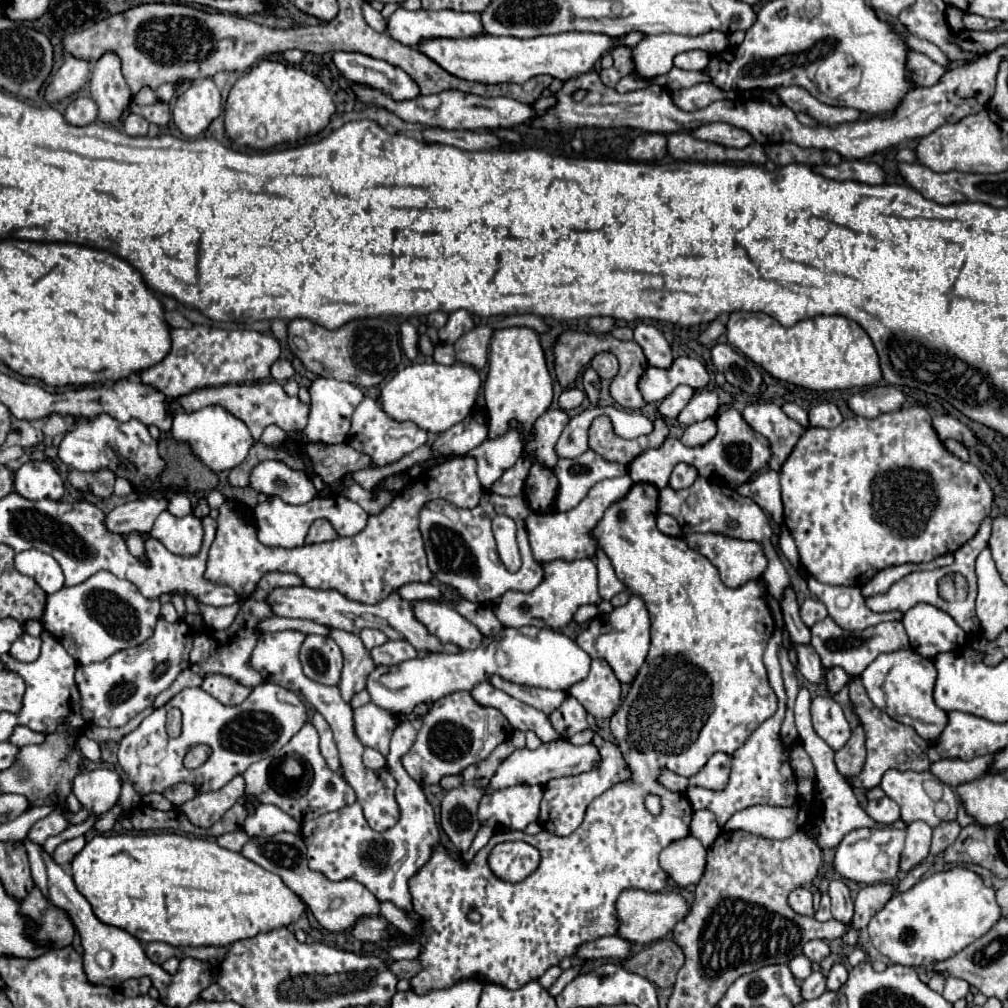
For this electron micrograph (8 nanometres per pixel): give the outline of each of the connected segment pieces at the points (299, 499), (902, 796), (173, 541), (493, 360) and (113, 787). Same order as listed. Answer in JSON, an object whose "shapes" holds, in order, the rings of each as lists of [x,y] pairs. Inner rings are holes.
{"shapes":[[[[261,461],[249,475],[249,487],[263,495],[279,495],[285,503],[301,505],[317,497],[317,489],[305,471],[291,469],[283,461]]],[[[889,769],[889,773],[885,773],[885,777],[881,779],[879,787],[901,807],[901,819],[905,823],[925,821],[927,825],[935,827],[943,821],[933,813],[935,801],[931,801],[929,795],[923,791],[923,781],[927,779],[933,779],[929,771],[913,773],[897,769]]],[[[163,511],[149,535],[153,539],[159,539],[175,555],[195,555],[201,549],[203,527],[201,519],[193,513],[175,517],[169,511]]],[[[529,327],[495,329],[491,335],[489,373],[485,381],[485,405],[489,413],[489,437],[499,437],[509,429],[509,421],[517,419],[525,427],[521,429],[523,441],[527,439],[533,423],[547,411],[553,401],[553,379],[547,371],[545,353],[537,331]]],[[[107,767],[83,771],[73,781],[73,793],[89,813],[103,815],[119,801],[121,777]]]]}

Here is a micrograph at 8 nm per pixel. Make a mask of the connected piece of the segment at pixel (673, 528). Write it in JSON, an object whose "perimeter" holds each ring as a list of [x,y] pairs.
{"perimeter":[[[659,515],[657,517],[657,529],[665,535],[671,535],[671,537],[679,537],[681,535],[681,529],[677,525],[677,521],[669,515]]]}

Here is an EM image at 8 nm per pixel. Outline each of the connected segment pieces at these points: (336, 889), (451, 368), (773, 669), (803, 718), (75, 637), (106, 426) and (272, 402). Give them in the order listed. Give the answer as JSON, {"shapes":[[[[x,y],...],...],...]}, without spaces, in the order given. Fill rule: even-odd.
{"shapes":[[[[277,833],[273,837],[253,837],[241,851],[247,859],[261,865],[263,869],[277,873],[285,885],[301,897],[301,901],[307,905],[307,909],[315,915],[315,919],[325,927],[327,931],[347,931],[353,927],[357,917],[365,915],[379,915],[379,901],[377,897],[359,881],[345,879],[345,881],[329,881],[323,873],[311,871],[307,867],[307,847],[303,843],[301,835],[293,833]]],[[[415,363],[401,369],[379,395],[383,411],[395,421],[413,421],[427,433],[443,433],[461,423],[473,409],[481,389],[481,377],[475,367],[467,365],[439,365]]],[[[777,629],[773,633],[773,637],[769,639],[769,645],[765,649],[765,667],[769,673],[769,683],[775,691],[775,695],[779,697],[779,707],[777,713],[773,717],[769,717],[765,723],[761,723],[751,737],[743,743],[743,747],[739,747],[733,755],[731,755],[731,781],[723,791],[707,791],[701,787],[691,787],[687,791],[687,799],[691,801],[693,809],[709,809],[715,813],[717,823],[723,827],[725,821],[741,811],[747,809],[751,805],[797,805],[797,783],[795,783],[795,775],[791,769],[783,767],[783,755],[785,749],[779,741],[779,729],[785,717],[785,689],[783,689],[783,679],[781,679],[781,665],[777,659],[777,651],[781,647],[781,631]]],[[[805,687],[799,689],[797,693],[797,701],[795,701],[795,725],[799,731],[799,739],[803,749],[809,753],[813,765],[815,765],[815,801],[813,801],[813,811],[811,811],[811,821],[813,825],[819,829],[819,837],[817,837],[817,845],[821,849],[831,849],[837,847],[841,843],[841,839],[857,829],[857,827],[887,827],[887,825],[877,825],[867,813],[865,809],[859,805],[851,785],[847,783],[847,779],[837,771],[835,767],[835,753],[833,749],[813,731],[811,725],[811,715],[809,715],[809,705],[811,705],[811,697],[809,691]]],[[[99,571],[81,585],[65,587],[49,595],[43,627],[61,641],[79,665],[89,665],[149,639],[159,619],[159,607],[159,599],[143,597],[131,581],[119,579],[109,571]]],[[[101,413],[91,419],[77,417],[75,429],[69,431],[59,445],[59,459],[77,471],[97,471],[101,467],[107,467],[117,477],[127,477],[131,485],[135,485],[139,491],[145,491],[145,477],[151,477],[155,481],[155,491],[159,491],[157,479],[165,469],[165,461],[157,453],[157,441],[149,435],[147,427],[141,421],[133,419],[121,423],[109,417],[107,413]]],[[[257,381],[257,383],[243,383],[243,385],[221,385],[221,387],[205,387],[205,389],[197,389],[181,399],[177,399],[177,403],[187,411],[199,411],[207,405],[221,405],[223,409],[227,409],[229,413],[233,413],[237,419],[241,419],[255,441],[259,441],[263,429],[267,425],[277,425],[281,427],[285,433],[299,433],[305,429],[307,425],[307,415],[309,415],[309,405],[301,403],[297,397],[289,397],[281,385],[277,381]]]]}

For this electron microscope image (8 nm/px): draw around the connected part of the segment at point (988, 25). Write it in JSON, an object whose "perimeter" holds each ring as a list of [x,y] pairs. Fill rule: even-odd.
{"perimeter":[[[965,13],[963,23],[969,31],[991,31],[1001,25],[1001,21],[993,21],[993,19],[981,17],[981,15],[973,15],[973,13]]]}

